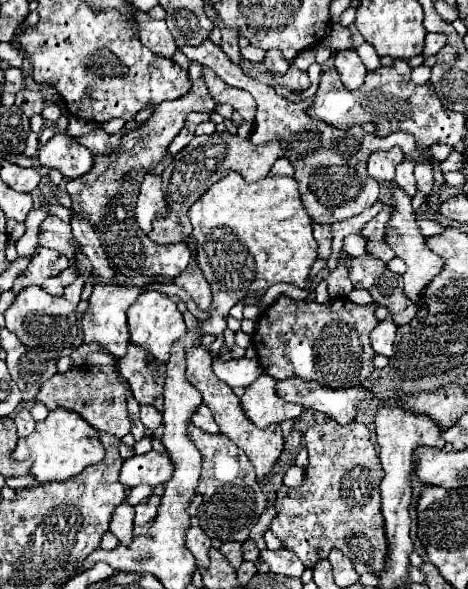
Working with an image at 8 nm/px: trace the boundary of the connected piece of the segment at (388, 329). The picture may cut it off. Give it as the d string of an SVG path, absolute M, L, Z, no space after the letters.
M388 315L388 317L386 317L384 321L380 321L380 323L372 329L372 333L370 333L372 349L374 349L378 355L390 357L390 355L392 355L394 337L396 337L396 325L394 325L392 317Z

